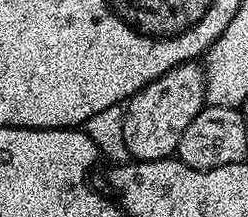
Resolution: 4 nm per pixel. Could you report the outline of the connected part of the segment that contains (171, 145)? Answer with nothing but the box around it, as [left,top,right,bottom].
[123,61,205,162]

